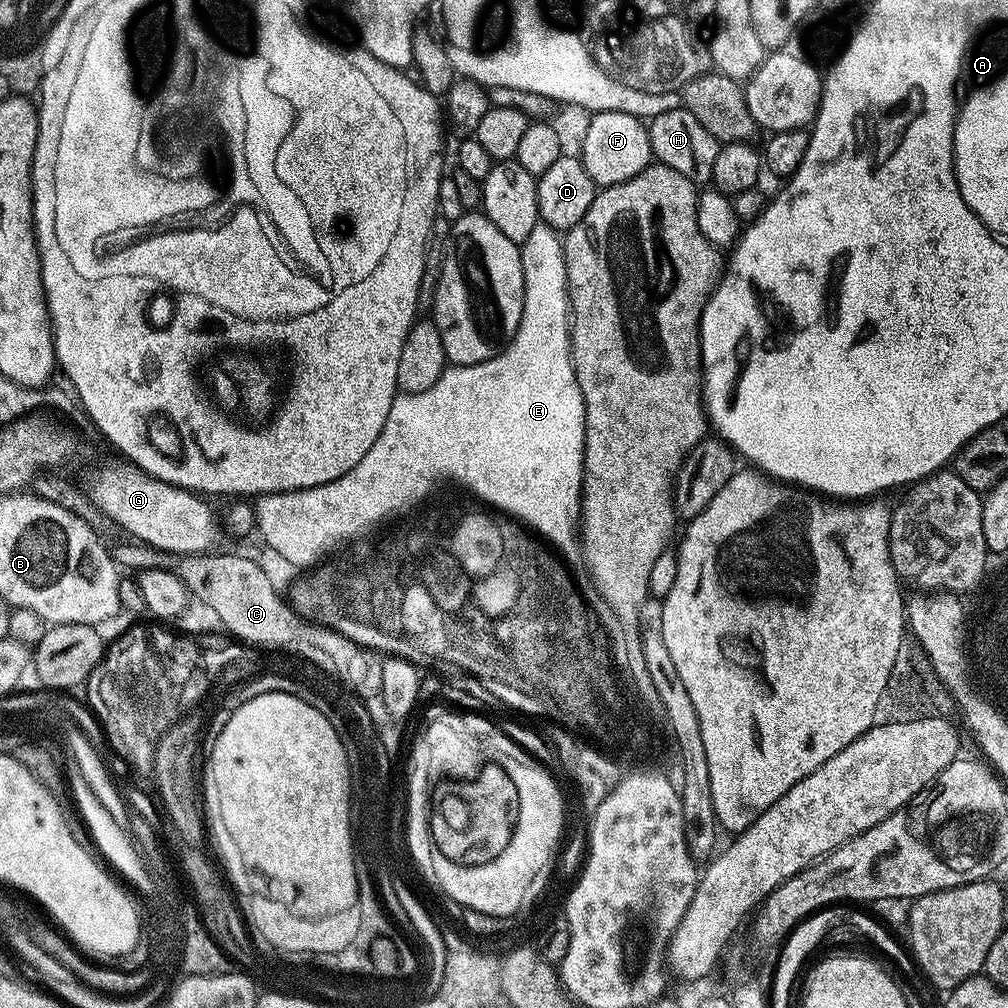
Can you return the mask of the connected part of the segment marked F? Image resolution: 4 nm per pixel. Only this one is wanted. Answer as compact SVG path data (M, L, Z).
M595 113L590 130L586 130L578 159L584 164L586 174L590 174L598 186L621 184L634 178L654 160L645 121L626 113Z

